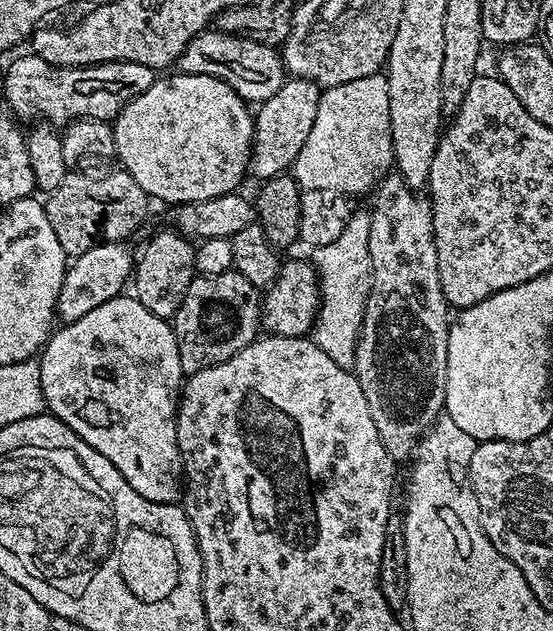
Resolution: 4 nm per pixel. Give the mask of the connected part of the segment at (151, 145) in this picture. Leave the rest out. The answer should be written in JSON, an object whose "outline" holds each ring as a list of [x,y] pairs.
{"outline":[[[178,71],[177,76],[165,76],[154,79],[153,84],[147,90],[143,90],[143,94],[139,94],[131,102],[127,102],[127,106],[123,106],[123,110],[112,121],[113,126],[113,150],[116,159],[121,159],[120,167],[127,173],[131,174],[131,178],[135,178],[135,182],[139,182],[141,189],[154,201],[162,200],[168,206],[176,206],[186,204],[187,202],[203,202],[207,199],[219,198],[220,195],[236,193],[241,187],[241,179],[244,178],[245,172],[250,171],[251,161],[253,158],[253,121],[254,113],[251,111],[250,105],[235,90],[231,90],[231,86],[227,86],[227,82],[223,82],[219,78],[211,78],[207,74],[185,73]]]}

